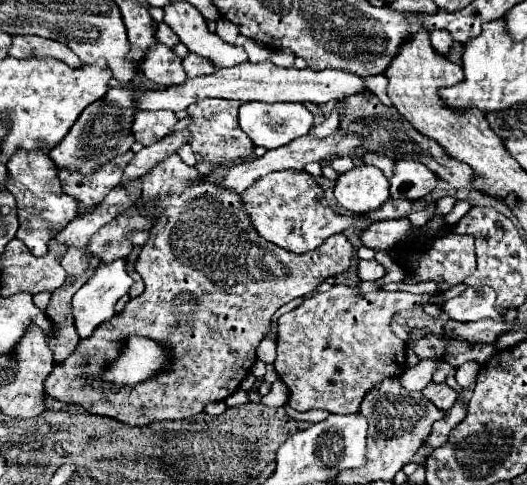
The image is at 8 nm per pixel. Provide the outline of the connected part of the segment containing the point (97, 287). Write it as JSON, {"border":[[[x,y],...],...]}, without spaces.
{"border":[[[115,259],[111,263],[101,263],[101,267],[93,273],[89,283],[73,297],[73,317],[75,317],[75,327],[79,337],[89,337],[95,327],[105,323],[115,315],[115,303],[129,293],[133,285],[133,279],[127,273],[127,259]]]}

